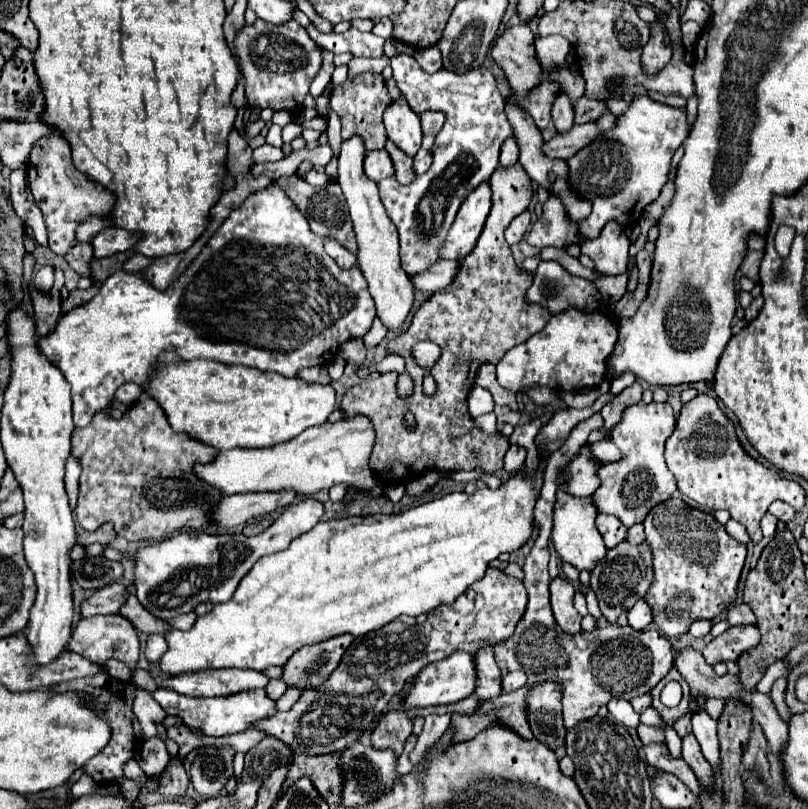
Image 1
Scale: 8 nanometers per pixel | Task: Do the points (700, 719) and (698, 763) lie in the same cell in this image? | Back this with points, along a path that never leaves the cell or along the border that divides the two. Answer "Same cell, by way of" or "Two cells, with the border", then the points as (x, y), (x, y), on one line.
Two cells, with the border (691, 733), (694, 733), (694, 736), (698, 739), (698, 744), (700, 744), (706, 760), (714, 768)

